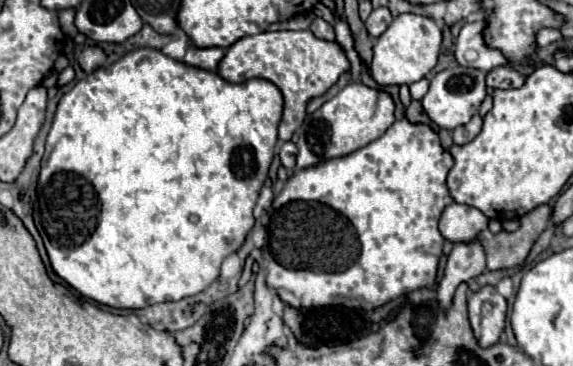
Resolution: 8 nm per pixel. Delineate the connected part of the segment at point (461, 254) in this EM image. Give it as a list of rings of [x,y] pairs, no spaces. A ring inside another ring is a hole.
[[[479,240],[471,244],[453,244],[453,250],[447,258],[443,280],[437,286],[439,306],[443,310],[449,310],[457,286],[471,278],[477,278],[483,272],[485,272],[485,252]]]

